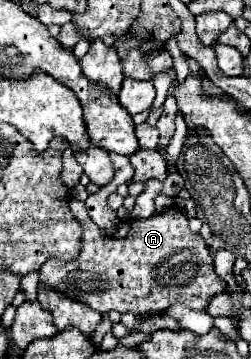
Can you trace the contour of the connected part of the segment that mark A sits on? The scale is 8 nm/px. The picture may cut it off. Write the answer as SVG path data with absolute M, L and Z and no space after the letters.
M70 201L72 213L80 219L84 229L84 243L82 253L78 259L70 263L62 261L48 261L40 267L40 281L48 283L56 291L62 291L64 295L78 299L86 303L88 307L104 313L104 311L120 311L120 313L134 313L134 315L146 315L146 313L160 313L166 311L174 303L182 303L190 309L204 311L210 303L210 299L218 293L226 291L226 283L214 273L214 261L212 253L206 247L204 239L188 229L188 219L178 209L156 213L148 219L128 219L130 223L124 223L118 227L118 231L106 235L90 219L86 205L82 201Z

